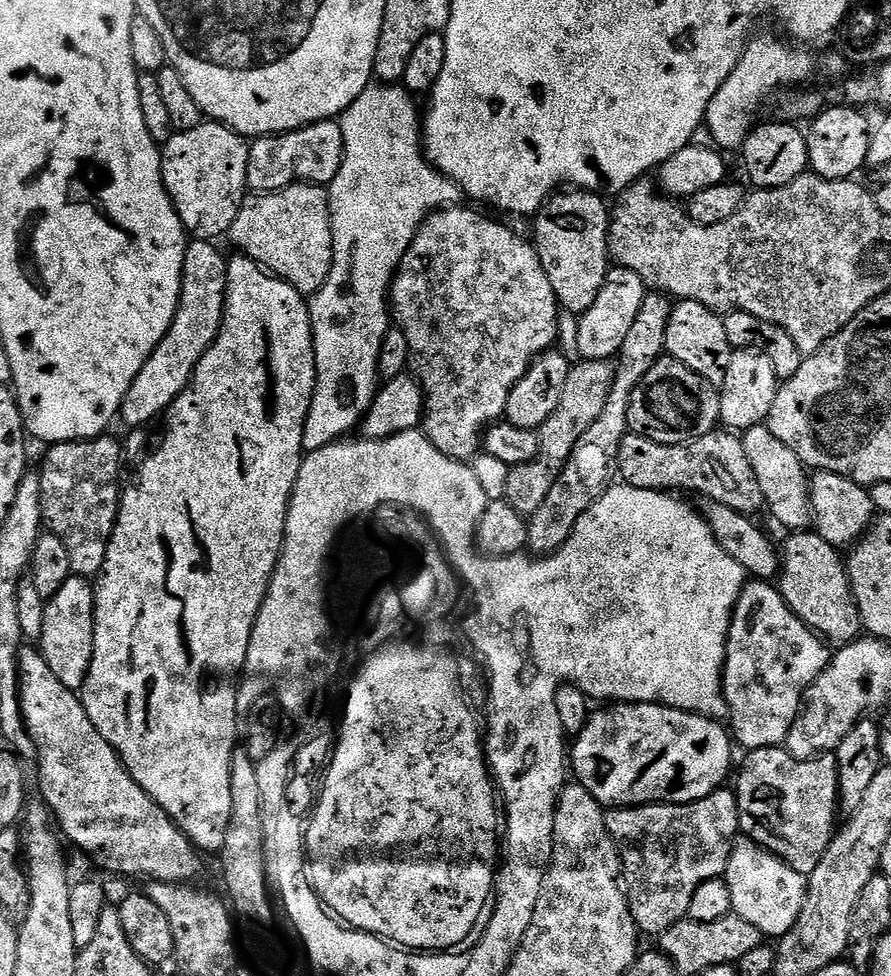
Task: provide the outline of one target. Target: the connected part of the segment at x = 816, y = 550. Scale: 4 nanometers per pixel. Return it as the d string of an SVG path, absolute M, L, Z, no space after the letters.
M796 530L789 536L792 537L785 542L784 548L782 544L782 563L778 573L778 587L788 609L825 641L851 641L862 625L841 553L814 530Z

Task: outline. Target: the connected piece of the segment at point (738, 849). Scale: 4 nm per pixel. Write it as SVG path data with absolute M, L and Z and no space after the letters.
M747 838L741 839L728 853L722 879L728 884L731 911L765 937L783 933L802 915L806 895L805 877L774 853L767 852Z

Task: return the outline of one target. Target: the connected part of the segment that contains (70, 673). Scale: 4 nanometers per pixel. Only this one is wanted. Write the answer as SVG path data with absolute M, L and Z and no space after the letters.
M76 576L69 577L44 604L38 651L60 682L72 691L79 691L92 657L92 612L95 589Z

